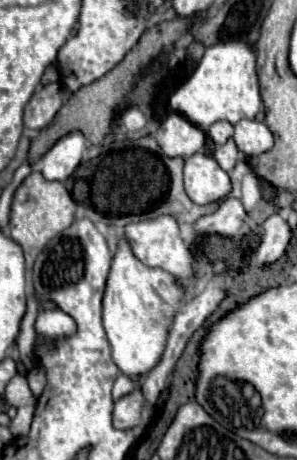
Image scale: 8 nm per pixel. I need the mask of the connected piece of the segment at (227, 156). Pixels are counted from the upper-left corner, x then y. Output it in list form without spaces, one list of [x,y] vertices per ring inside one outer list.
[[[228,139],[222,147],[218,147],[218,149],[216,149],[216,153],[214,153],[214,159],[218,161],[218,165],[220,165],[226,173],[230,173],[230,171],[234,169],[236,161],[240,159],[238,149],[234,147],[234,141],[232,141],[232,139]]]

